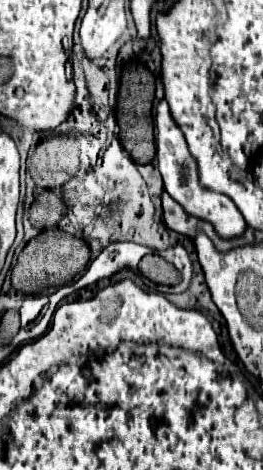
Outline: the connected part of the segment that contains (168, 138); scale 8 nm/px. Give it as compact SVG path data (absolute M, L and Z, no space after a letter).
M159 100L157 108L155 108L155 144L157 144L157 160L159 160L159 172L163 176L165 182L165 190L169 192L169 196L173 200L177 200L189 214L209 220L217 234L223 238L233 238L243 234L243 230L247 228L245 218L241 216L241 212L237 210L235 202L231 202L231 198L227 198L225 194L217 194L207 190L205 186L201 186L199 182L199 168L197 168L197 160L193 158L193 154L189 154L185 136L181 132L181 128L175 124L175 120L171 118L167 100Z

